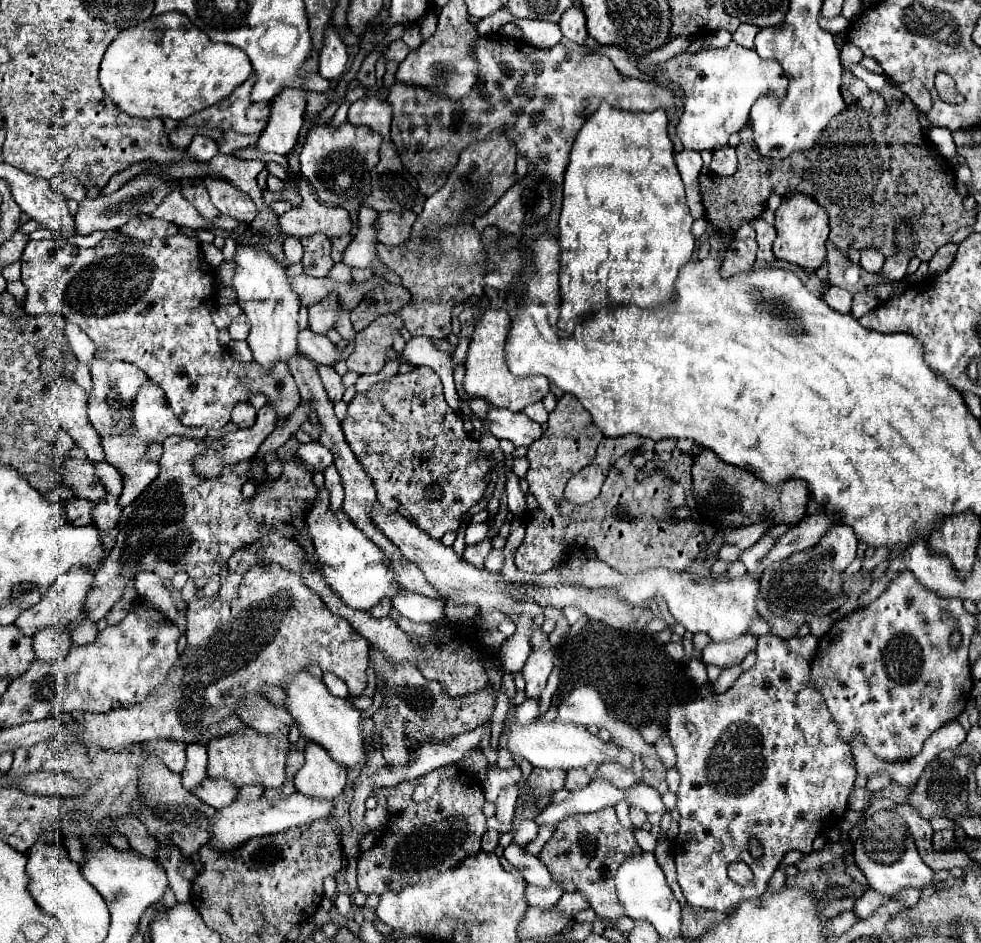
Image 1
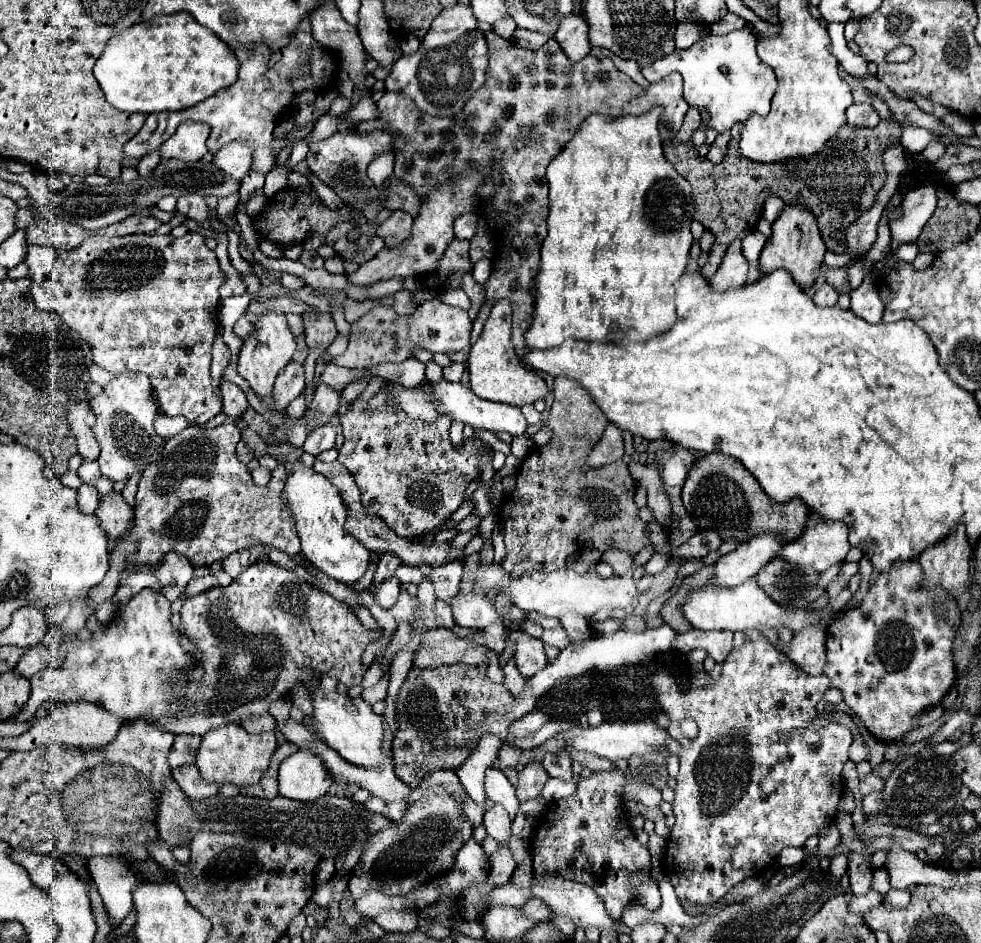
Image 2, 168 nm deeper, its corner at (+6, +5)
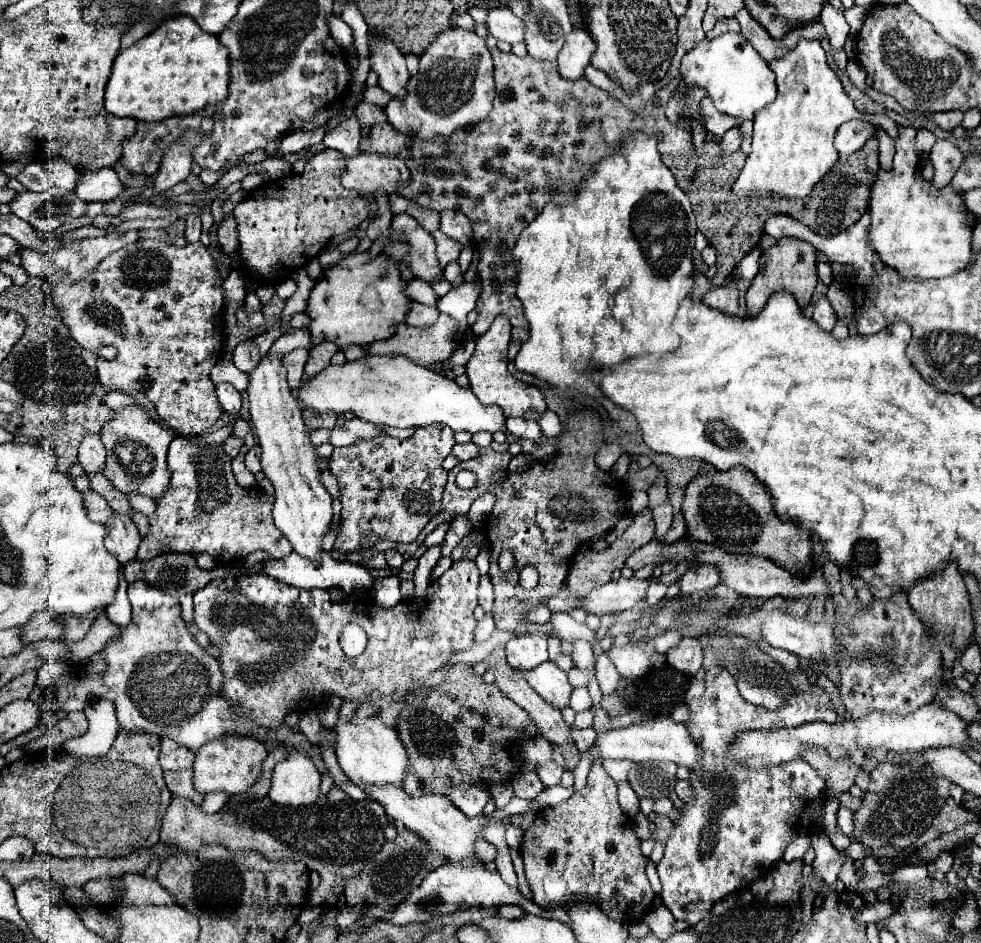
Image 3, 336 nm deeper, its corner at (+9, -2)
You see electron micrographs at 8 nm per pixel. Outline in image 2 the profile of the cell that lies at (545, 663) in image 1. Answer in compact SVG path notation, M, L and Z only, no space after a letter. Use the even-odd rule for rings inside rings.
M514 630L510 632L510 638L514 642L514 660L524 678L532 678L536 672L540 672L548 660L544 652L544 642L540 638L534 638L526 634L524 630Z

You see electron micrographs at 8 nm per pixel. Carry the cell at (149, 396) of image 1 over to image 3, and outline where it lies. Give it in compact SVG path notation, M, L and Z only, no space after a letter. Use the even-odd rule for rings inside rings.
M131 509L131 519L133 519L133 523L137 525L137 529L139 529L141 537L145 537L145 535L147 535L147 531L149 531L149 519L147 519L143 513L135 511L135 509Z

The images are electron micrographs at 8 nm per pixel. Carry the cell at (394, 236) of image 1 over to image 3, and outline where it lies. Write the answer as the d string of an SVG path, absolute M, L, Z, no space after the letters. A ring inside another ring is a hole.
M407 213L395 215L391 229L395 233L405 235L405 243L409 245L407 265L415 277L419 277L423 281L435 281L435 279L443 277L443 271L435 257L435 241L433 241L431 233L421 229L419 223Z

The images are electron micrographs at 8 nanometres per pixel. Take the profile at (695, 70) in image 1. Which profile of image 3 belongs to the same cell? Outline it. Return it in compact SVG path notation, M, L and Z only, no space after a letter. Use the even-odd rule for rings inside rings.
M725 33L713 41L703 39L681 59L679 73L687 87L703 89L721 113L735 117L737 127L743 121L753 121L755 113L773 103L777 95L775 75L767 61L739 33Z

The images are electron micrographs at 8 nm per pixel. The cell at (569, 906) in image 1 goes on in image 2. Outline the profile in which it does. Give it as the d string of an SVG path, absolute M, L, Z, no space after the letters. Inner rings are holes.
M540 898L526 900L526 904L522 906L522 914L528 916L528 918L532 918L532 920L538 920L538 922L544 922L544 920L552 918L552 910Z

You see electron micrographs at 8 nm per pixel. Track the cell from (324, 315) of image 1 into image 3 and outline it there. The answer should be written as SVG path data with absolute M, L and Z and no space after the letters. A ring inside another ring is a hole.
M323 341L319 345L313 345L309 349L309 359L307 359L307 365L305 365L305 373L309 377L315 377L319 371L323 371L329 365L329 359L335 351L339 351L339 345L333 343L333 341Z

